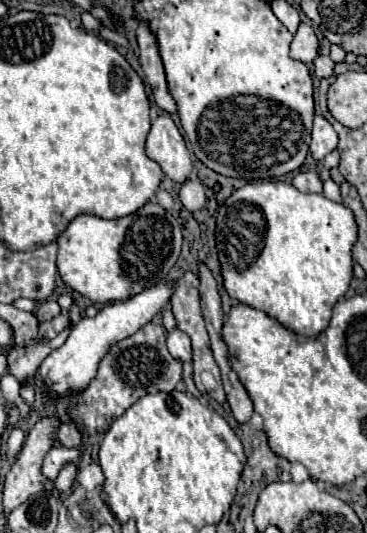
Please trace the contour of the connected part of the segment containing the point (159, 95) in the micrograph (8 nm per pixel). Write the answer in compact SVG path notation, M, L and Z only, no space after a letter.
M141 19L139 27L137 27L137 43L139 43L139 61L141 61L141 67L143 67L147 81L151 85L155 103L165 111L175 113L177 105L175 105L173 97L169 95L169 87L167 87L161 57L159 57L157 41L149 29L149 21L145 21L145 19Z

